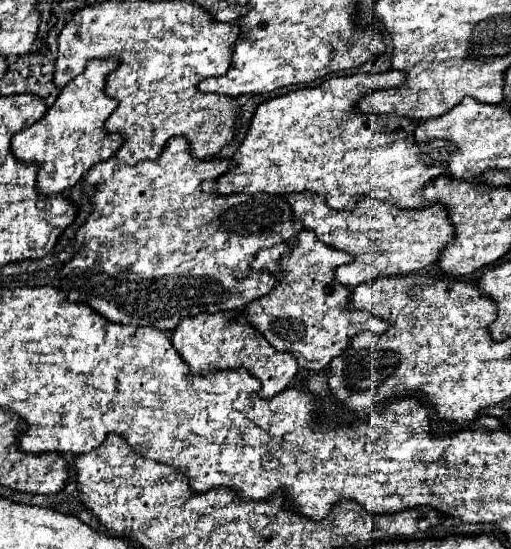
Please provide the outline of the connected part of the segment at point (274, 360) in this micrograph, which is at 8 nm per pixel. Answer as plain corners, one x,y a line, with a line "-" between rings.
228,310
220,314
198,314
196,318
184,318
172,334
172,344
176,352
190,364
190,374
203,374
226,368
246,368
260,382
260,396
272,398
286,390
298,372
296,358
288,352
278,352
268,344
268,340
250,326
244,310

